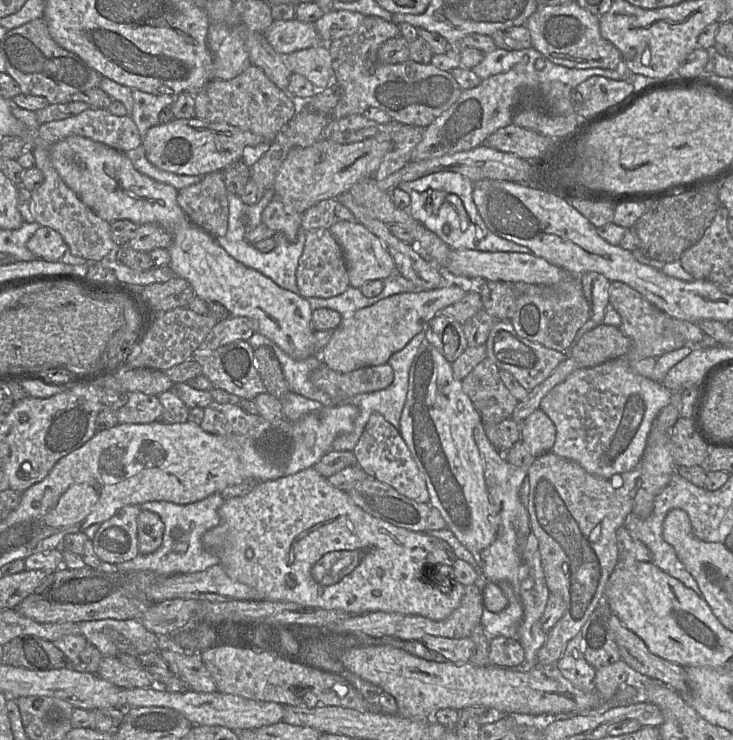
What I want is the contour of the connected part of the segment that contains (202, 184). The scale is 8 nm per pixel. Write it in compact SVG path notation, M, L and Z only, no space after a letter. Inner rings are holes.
M222 171L205 174L200 182L178 191L177 202L191 222L214 238L223 237L228 228L228 190Z

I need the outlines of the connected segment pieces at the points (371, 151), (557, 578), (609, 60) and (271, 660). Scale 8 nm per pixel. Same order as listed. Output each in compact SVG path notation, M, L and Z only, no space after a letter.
M380 136L351 144L339 144L322 137L311 146L293 147L276 174L273 184L275 196L287 211L302 214L316 203L337 198L355 183L372 178L392 148L392 141L382 140Z
M552 451L542 454L534 458L531 465L528 467L527 481L529 484L528 493L528 514L530 519L530 526L538 540L538 549L541 556L541 564L545 575L545 580L549 588L550 593L559 595L565 603L565 611L559 621L555 626L546 633L546 639L544 645L537 653L537 664L539 666L548 666L552 664L557 664L558 660L561 658L567 643L581 633L581 630L588 620L588 618L594 613L594 611L601 605L604 600L605 587L607 581L613 572L615 566L619 561L619 553L617 548L616 531L624 525L627 517L632 513L633 501L636 496L637 491L641 486L641 469L640 464L633 470L625 472L619 475L614 475L610 480L600 478L589 474L585 469L583 469L577 462L555 455Z
M576 1L562 5L539 6L524 25L530 32L532 46L555 64L576 69L607 70L623 66L619 49L600 33L599 17L580 7Z
M223 644L202 650L199 655L212 675L217 691L222 693L284 706L337 706L360 712L379 712L341 676L290 660L269 650Z

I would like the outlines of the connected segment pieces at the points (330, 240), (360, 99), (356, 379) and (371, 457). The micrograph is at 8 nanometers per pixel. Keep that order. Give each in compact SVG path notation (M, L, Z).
M329 229L305 231L305 244L296 270L299 295L307 299L331 298L342 294L349 286L348 272L342 251Z
M366 16L354 34L327 44L336 82L342 90L331 118L364 114L368 108L374 107L386 112L393 121L426 128L458 100L463 90L450 71L412 60L398 64L377 61L377 51L382 43L399 36L399 25L377 16Z
M322 362L310 373L311 383L325 392L335 404L348 402L359 394L385 389L393 379L394 371L388 363L339 373Z
M373 412L370 415L353 452L357 459L357 466L362 468L369 477L391 486L399 493L417 502L429 502L429 492L425 479L419 471L407 444L398 429L386 421L380 413Z

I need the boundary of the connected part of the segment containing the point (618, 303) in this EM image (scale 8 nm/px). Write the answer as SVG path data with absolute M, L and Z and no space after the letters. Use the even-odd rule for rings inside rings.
M611 282L609 286L609 304L621 317L620 329L631 342L627 354L622 357L630 362L653 357L658 358L668 352L677 350L686 345L684 338L663 337L665 314L652 305L645 297L623 282Z

